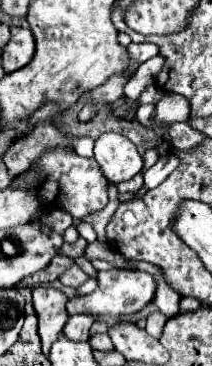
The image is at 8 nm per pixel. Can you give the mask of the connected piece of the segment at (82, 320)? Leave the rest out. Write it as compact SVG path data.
M75 313L69 317L67 325L65 325L65 335L69 335L69 339L75 341L87 341L89 339L89 329L95 323L95 317L89 313Z

